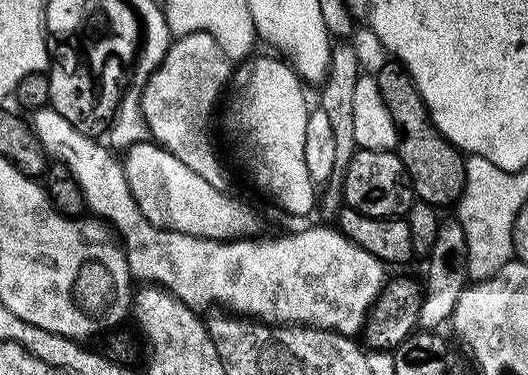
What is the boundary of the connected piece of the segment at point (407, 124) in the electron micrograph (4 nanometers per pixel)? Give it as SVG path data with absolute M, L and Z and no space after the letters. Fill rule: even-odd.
M388 62L375 72L379 94L382 95L383 102L386 103L387 110L397 128L397 156L403 162L403 166L409 175L409 185L413 187L413 195L422 204L442 206L441 204L456 205L461 198L461 192L465 189L465 161L461 149L455 147L453 143L438 130L429 117L427 106L415 86L415 82L409 77L409 73L396 62Z

